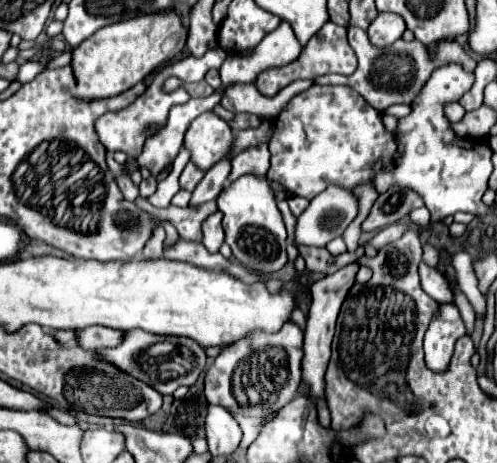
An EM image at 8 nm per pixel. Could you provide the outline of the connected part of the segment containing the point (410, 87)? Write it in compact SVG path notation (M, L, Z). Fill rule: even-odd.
M349 27L347 31L347 39L349 45L353 47L357 59L359 59L359 67L353 75L343 77L343 75L321 75L315 77L313 83L319 85L347 85L351 89L355 89L359 95L363 95L363 99L373 105L375 109L379 109L381 113L397 103L405 103L411 105L413 99L419 95L419 91L423 89L423 85L427 83L427 79L431 77L431 73L443 65L449 63L459 63L461 67L465 67L465 71L473 71L476 61L469 57L469 53L453 39L445 39L437 45L437 49L433 53L429 53L427 45L419 43L417 39L413 39L411 43L405 43L405 39L397 39L391 47L371 47L371 41L367 39L367 33L359 27Z

